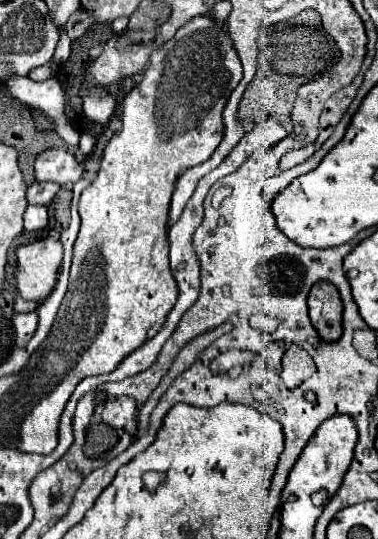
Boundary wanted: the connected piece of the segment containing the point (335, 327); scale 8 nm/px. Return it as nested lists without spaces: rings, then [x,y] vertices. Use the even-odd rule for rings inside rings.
[[[329,281],[315,283],[311,287],[307,303],[309,303],[309,317],[313,321],[313,327],[319,331],[321,339],[325,343],[337,341],[343,335],[341,327],[343,303],[337,287]]]

